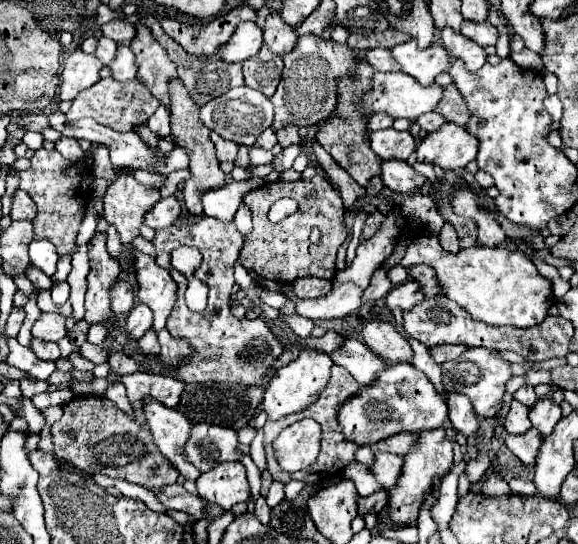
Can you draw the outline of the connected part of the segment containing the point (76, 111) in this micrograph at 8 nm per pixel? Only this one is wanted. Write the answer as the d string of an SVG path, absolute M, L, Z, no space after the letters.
M102 78L94 86L86 88L74 98L72 108L68 112L68 120L72 122L80 118L94 118L100 124L110 126L118 132L132 132L136 126L146 124L146 120L156 112L158 106L160 102L156 104L156 96L138 78L128 80L128 82L118 82L114 78Z

